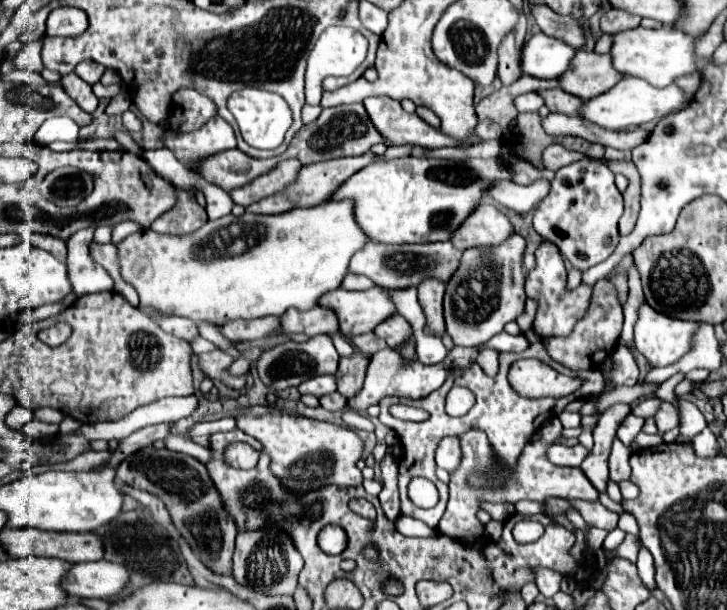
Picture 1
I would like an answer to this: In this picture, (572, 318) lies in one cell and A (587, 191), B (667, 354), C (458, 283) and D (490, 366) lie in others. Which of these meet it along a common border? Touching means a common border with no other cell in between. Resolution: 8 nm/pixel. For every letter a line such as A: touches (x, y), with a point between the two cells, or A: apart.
A: touches (555, 246)
B: apart
C: touches (524, 285)
D: apart

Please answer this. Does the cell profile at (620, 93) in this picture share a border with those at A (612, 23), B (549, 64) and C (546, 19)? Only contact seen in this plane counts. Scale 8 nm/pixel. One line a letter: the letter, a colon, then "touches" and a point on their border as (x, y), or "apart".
A: apart
B: apart
C: apart

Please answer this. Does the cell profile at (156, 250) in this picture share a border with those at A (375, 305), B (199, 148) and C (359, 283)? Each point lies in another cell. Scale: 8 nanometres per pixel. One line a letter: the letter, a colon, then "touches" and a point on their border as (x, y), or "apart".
A: touches (328, 292)
B: apart
C: touches (343, 278)

